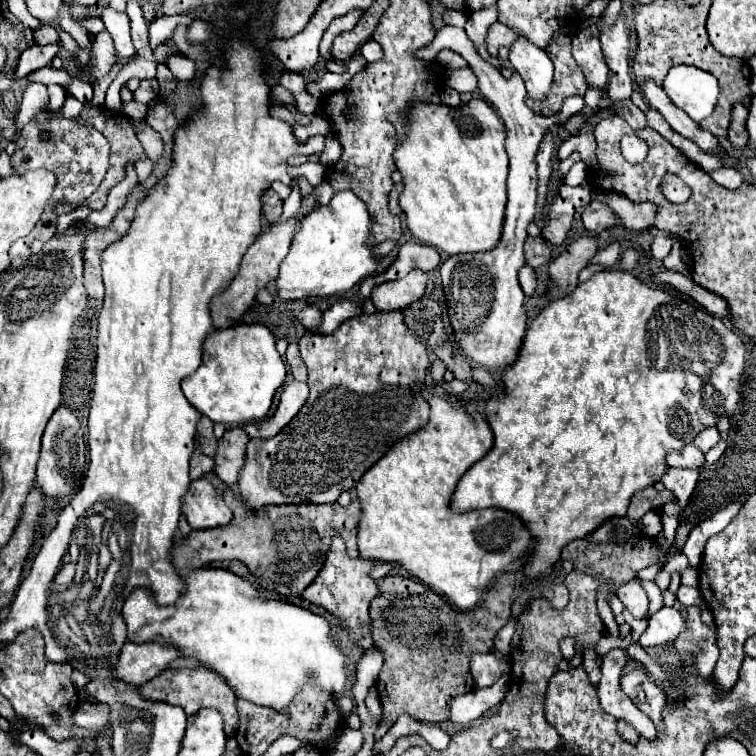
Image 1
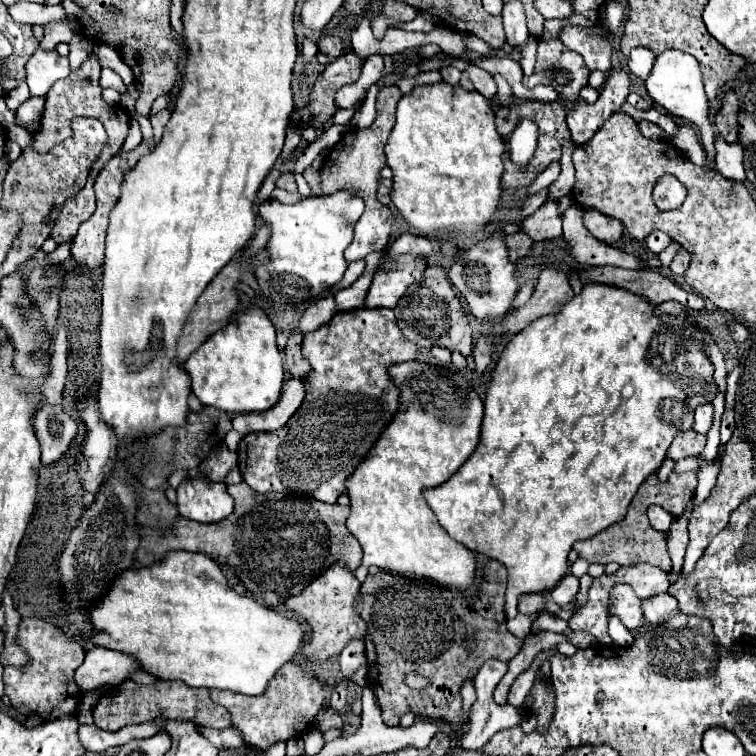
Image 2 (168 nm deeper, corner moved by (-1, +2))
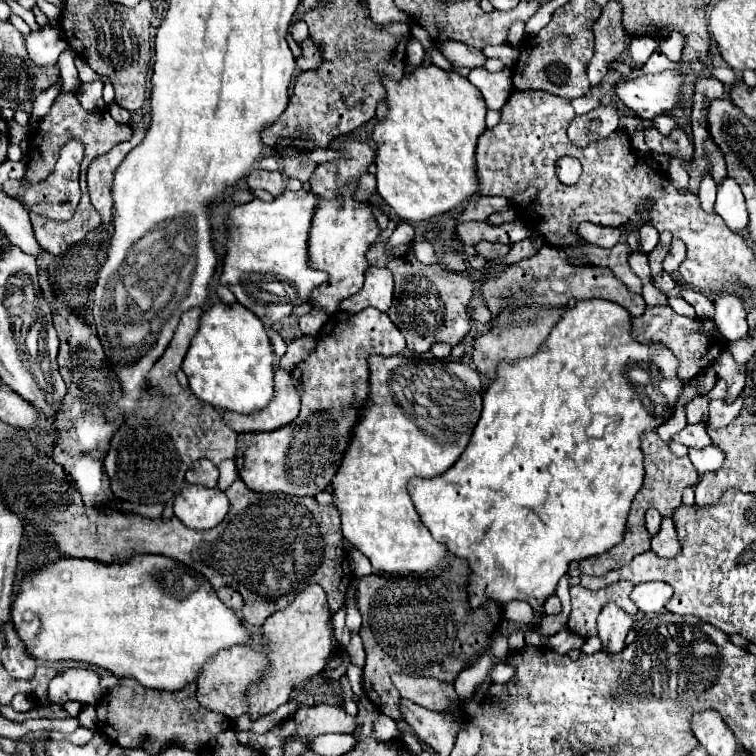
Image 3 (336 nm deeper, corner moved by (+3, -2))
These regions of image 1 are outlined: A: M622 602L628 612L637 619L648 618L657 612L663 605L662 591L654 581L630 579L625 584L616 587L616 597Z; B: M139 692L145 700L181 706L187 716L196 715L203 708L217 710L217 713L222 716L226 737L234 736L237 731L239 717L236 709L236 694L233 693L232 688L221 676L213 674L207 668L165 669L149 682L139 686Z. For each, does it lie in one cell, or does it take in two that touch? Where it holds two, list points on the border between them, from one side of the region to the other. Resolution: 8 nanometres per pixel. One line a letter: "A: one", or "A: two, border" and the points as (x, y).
A: two, border (640, 580), (638, 582), (647, 596), (647, 614)
B: one

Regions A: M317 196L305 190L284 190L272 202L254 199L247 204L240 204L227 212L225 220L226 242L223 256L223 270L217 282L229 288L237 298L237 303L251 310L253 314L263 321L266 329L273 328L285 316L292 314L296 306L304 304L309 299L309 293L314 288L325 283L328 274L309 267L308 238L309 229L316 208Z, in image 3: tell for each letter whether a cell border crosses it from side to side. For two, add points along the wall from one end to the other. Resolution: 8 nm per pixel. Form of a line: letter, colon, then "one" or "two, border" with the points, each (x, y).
A: one

